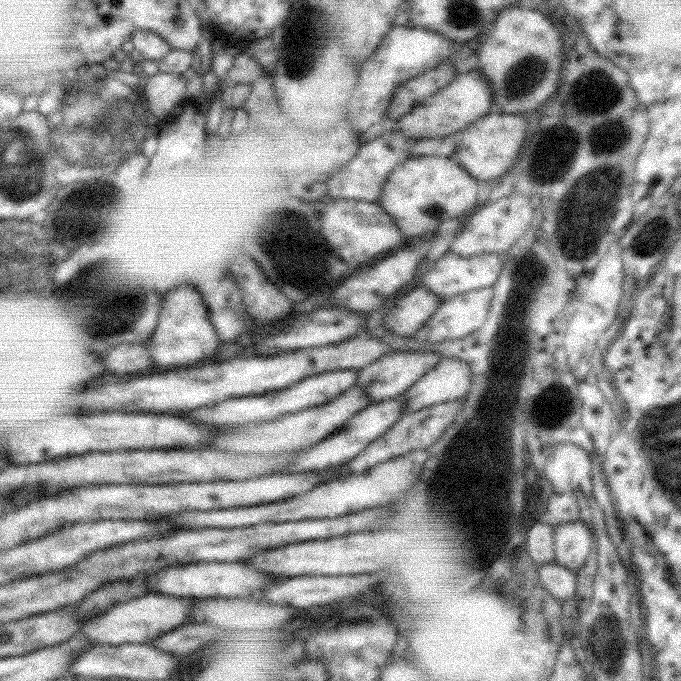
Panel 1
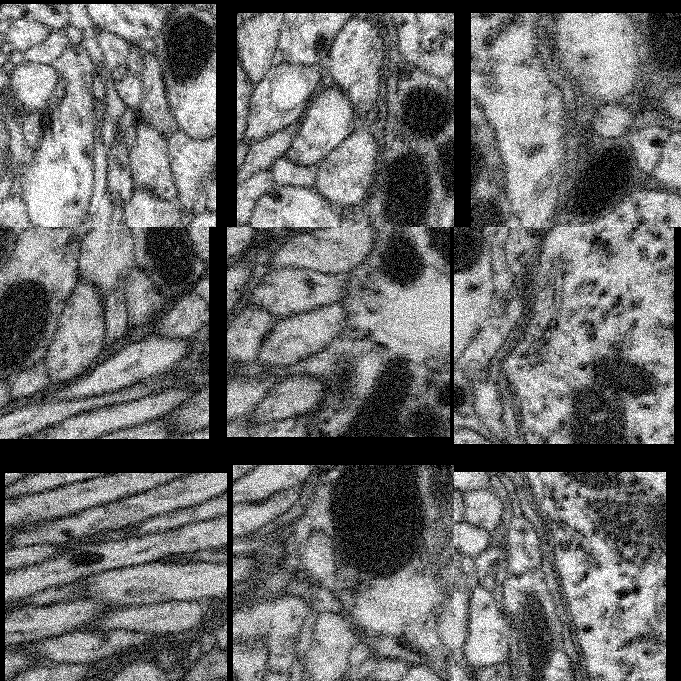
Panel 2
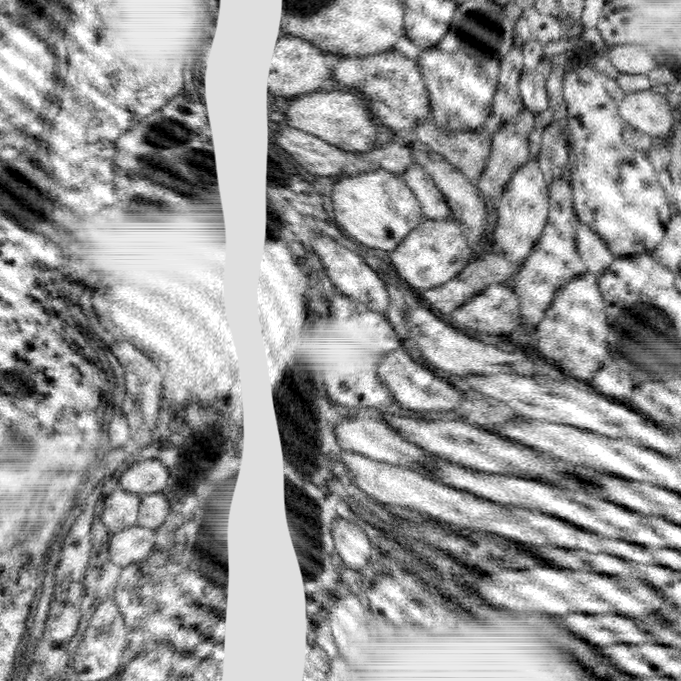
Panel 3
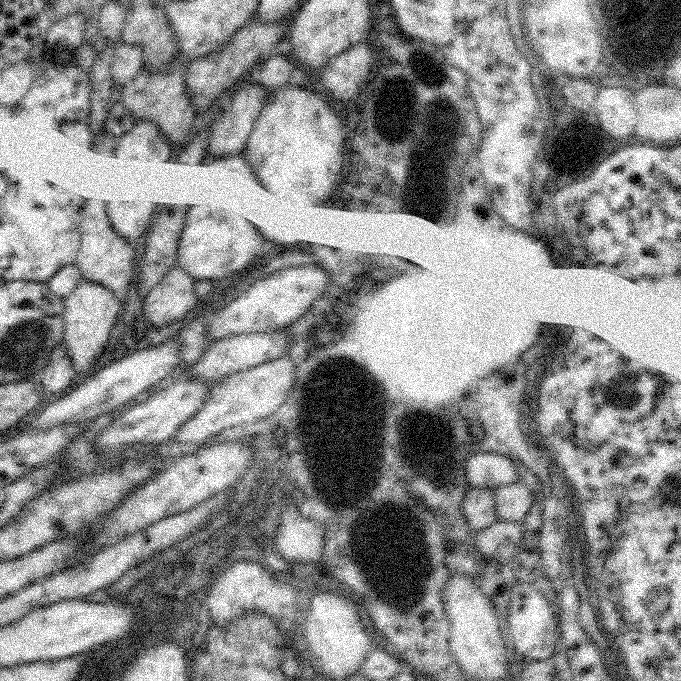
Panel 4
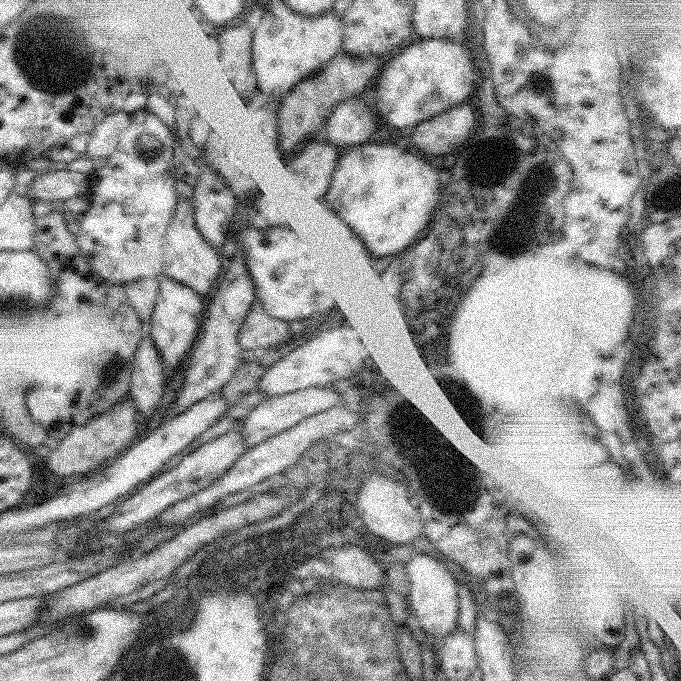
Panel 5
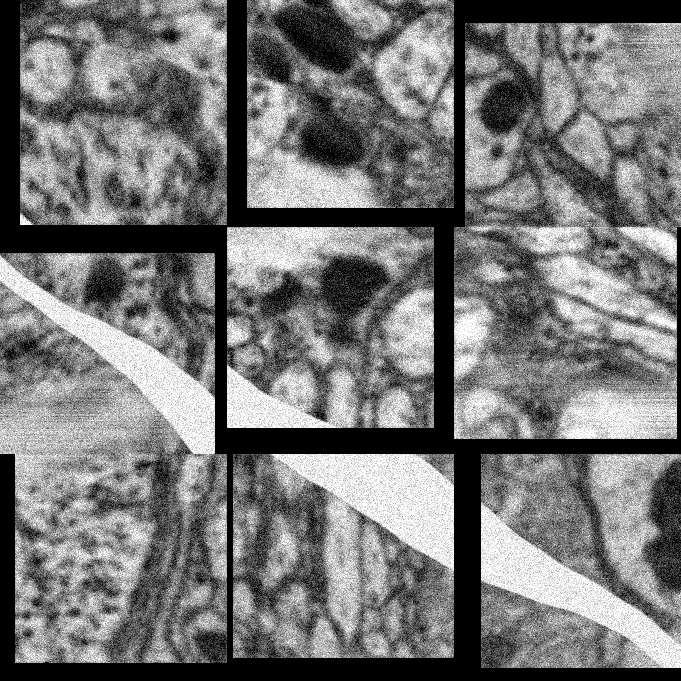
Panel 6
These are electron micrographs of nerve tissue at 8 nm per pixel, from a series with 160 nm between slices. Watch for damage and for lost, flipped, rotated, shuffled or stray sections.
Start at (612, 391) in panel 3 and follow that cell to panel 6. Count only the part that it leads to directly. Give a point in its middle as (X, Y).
(631, 189)

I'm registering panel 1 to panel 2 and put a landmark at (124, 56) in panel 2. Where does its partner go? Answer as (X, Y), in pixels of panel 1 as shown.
(242, 53)

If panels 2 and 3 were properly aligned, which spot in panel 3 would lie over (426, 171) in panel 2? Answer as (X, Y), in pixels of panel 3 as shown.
(178, 157)

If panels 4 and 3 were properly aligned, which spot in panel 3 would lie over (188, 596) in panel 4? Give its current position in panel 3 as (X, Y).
(482, 576)

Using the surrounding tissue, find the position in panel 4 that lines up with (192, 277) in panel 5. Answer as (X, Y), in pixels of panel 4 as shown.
(106, 257)

